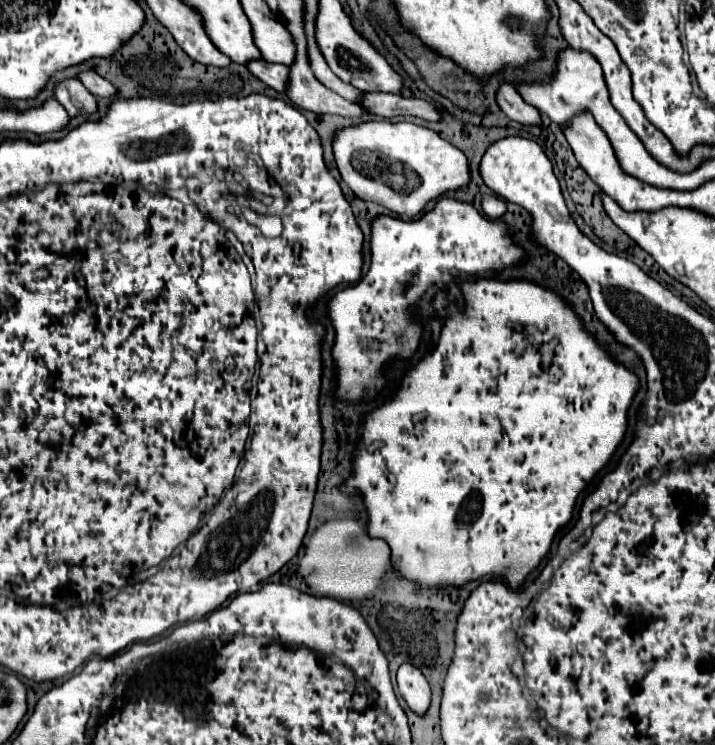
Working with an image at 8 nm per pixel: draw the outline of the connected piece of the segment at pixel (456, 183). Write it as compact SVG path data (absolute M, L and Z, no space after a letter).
M366 121L360 125L338 129L332 141L332 153L334 153L334 161L342 179L346 181L346 185L354 191L358 199L378 203L404 219L412 219L420 215L430 201L442 197L446 191L468 189L472 181L468 157L458 147L442 139L436 131L414 125L414 123Z

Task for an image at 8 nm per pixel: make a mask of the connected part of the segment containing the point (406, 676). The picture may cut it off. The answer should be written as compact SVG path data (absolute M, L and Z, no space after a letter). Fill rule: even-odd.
M406 663L398 669L398 691L418 717L424 717L428 713L428 707L432 703L430 685L416 667Z

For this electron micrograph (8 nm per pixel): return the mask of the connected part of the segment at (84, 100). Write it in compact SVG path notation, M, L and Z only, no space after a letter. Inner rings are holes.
M64 79L54 85L56 101L70 113L70 117L80 113L94 113L96 111L96 97L78 81L78 79Z

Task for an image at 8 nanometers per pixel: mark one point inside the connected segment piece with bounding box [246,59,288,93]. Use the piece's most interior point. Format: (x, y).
(273, 74)

